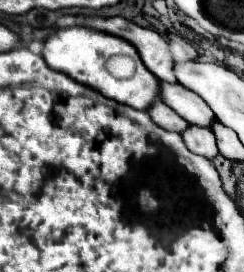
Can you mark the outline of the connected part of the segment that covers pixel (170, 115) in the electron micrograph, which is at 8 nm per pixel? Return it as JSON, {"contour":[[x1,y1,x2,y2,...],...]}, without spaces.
{"contour":[[161,100,157,104,153,104,149,110,147,110,153,118,155,124,159,124,161,128,165,130,171,130,171,132,185,132,189,128,189,122,183,120,177,112,173,112,171,108,167,108,167,104,161,104]]}

